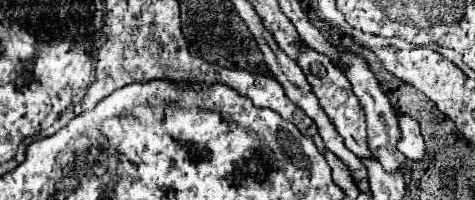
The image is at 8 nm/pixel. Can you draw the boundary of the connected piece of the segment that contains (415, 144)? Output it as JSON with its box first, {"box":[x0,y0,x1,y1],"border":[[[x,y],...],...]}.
{"box":[394,110,424,160],"border":[[[394,110],[398,118],[398,128],[400,128],[400,140],[398,140],[398,150],[410,158],[410,160],[420,160],[424,156],[424,138],[420,134],[418,122],[400,110]]]}

